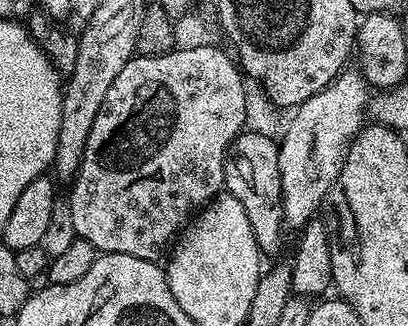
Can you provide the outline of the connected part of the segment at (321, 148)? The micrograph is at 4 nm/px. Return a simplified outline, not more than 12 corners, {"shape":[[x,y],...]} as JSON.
{"shape":[[344,69],[282,139],[283,226],[321,210],[362,129],[370,89]]}

